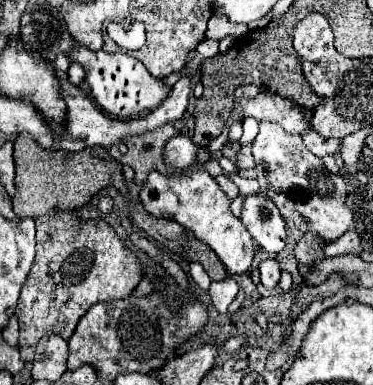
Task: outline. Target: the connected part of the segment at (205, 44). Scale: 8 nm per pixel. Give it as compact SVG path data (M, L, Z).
M205 38L197 47L197 54L189 66L192 74L197 72L204 59L214 57L219 52L219 41Z

